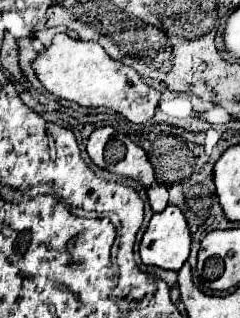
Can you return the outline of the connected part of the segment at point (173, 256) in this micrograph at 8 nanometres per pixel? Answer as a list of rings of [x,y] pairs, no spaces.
[[[166,206],[164,212],[154,214],[140,242],[140,258],[146,266],[160,266],[166,270],[180,270],[190,254],[190,230],[178,206]]]

